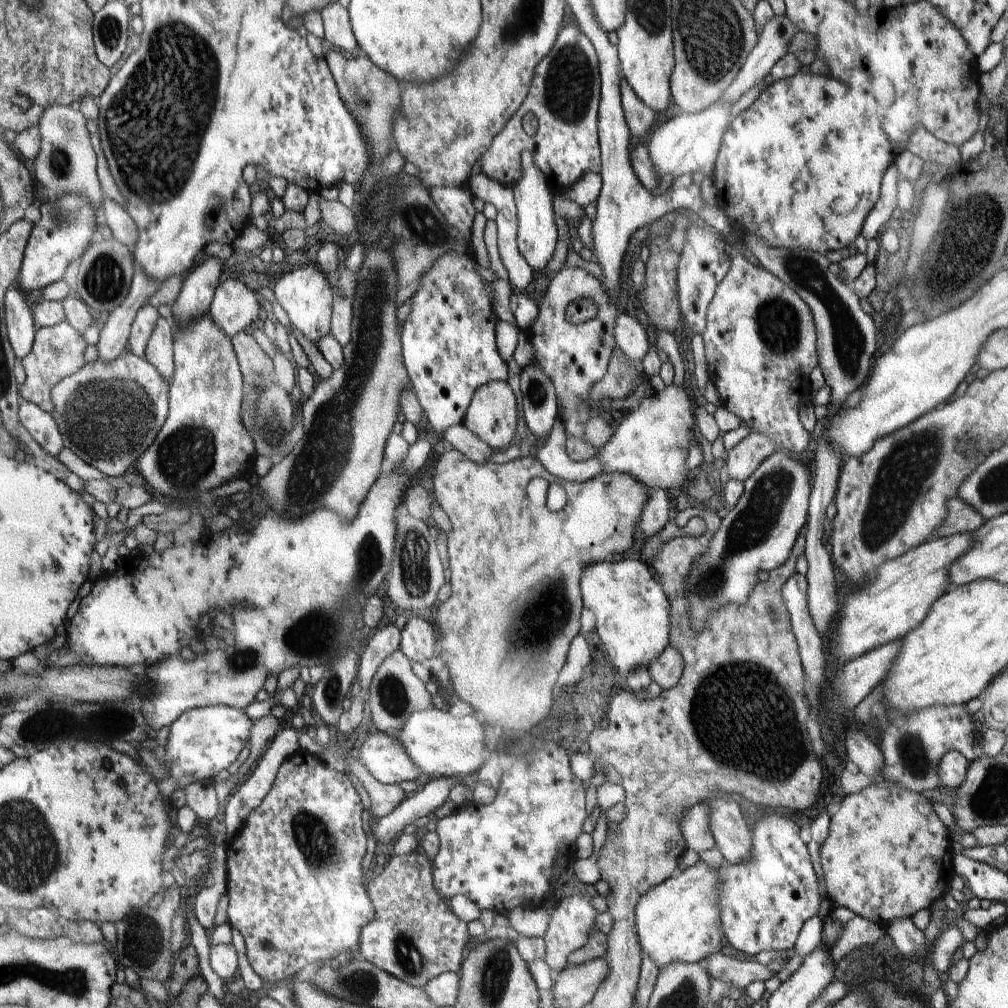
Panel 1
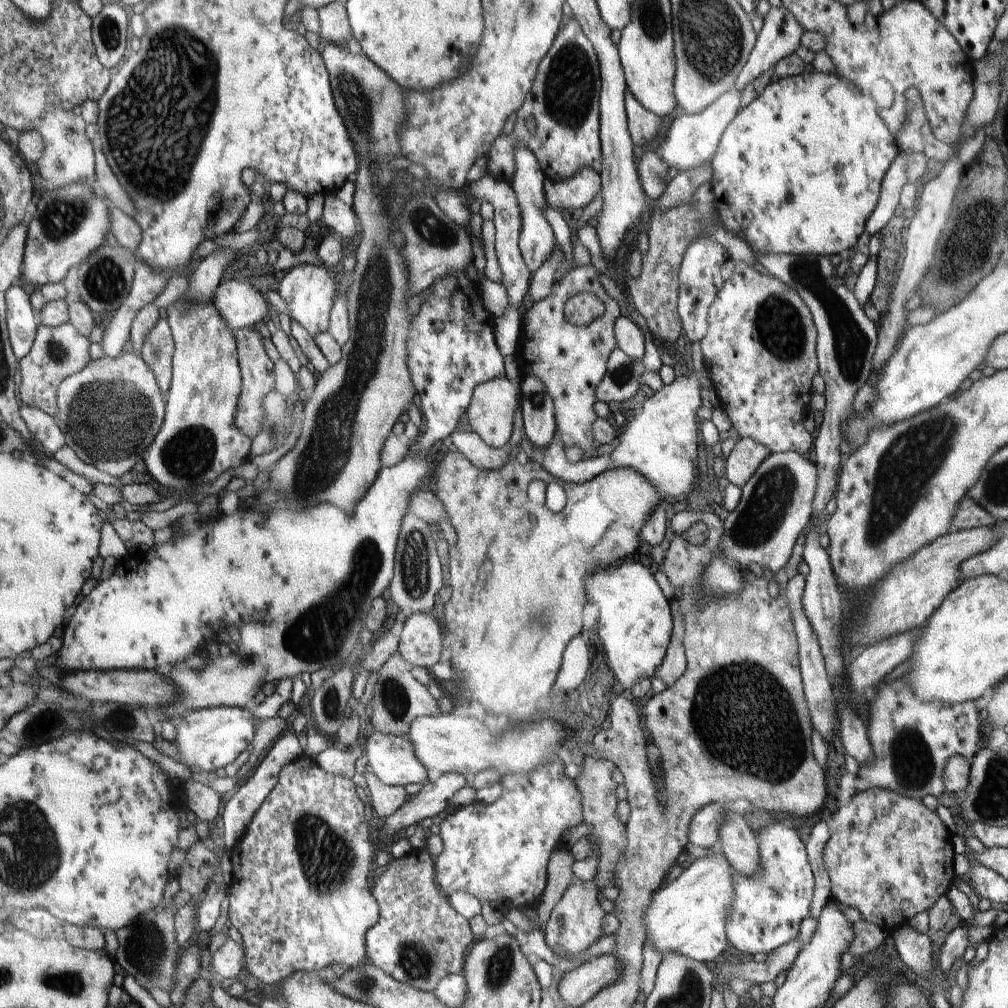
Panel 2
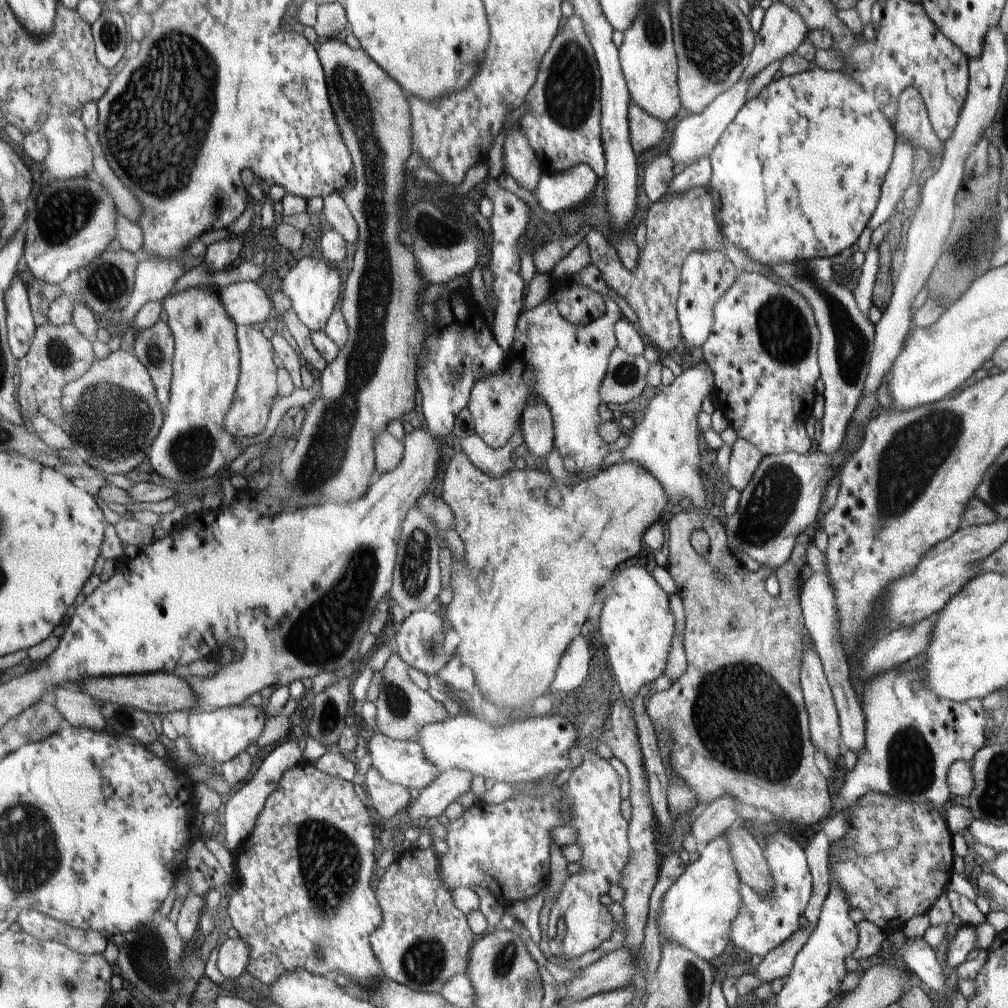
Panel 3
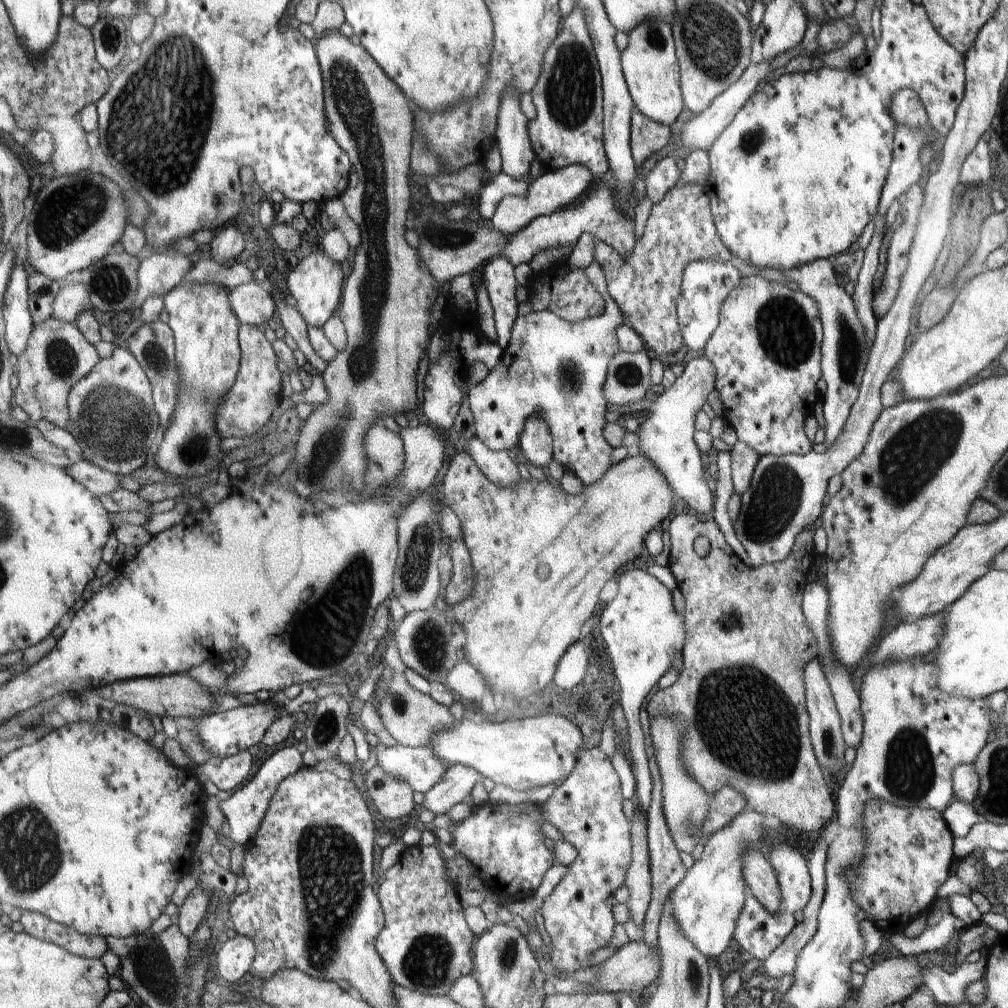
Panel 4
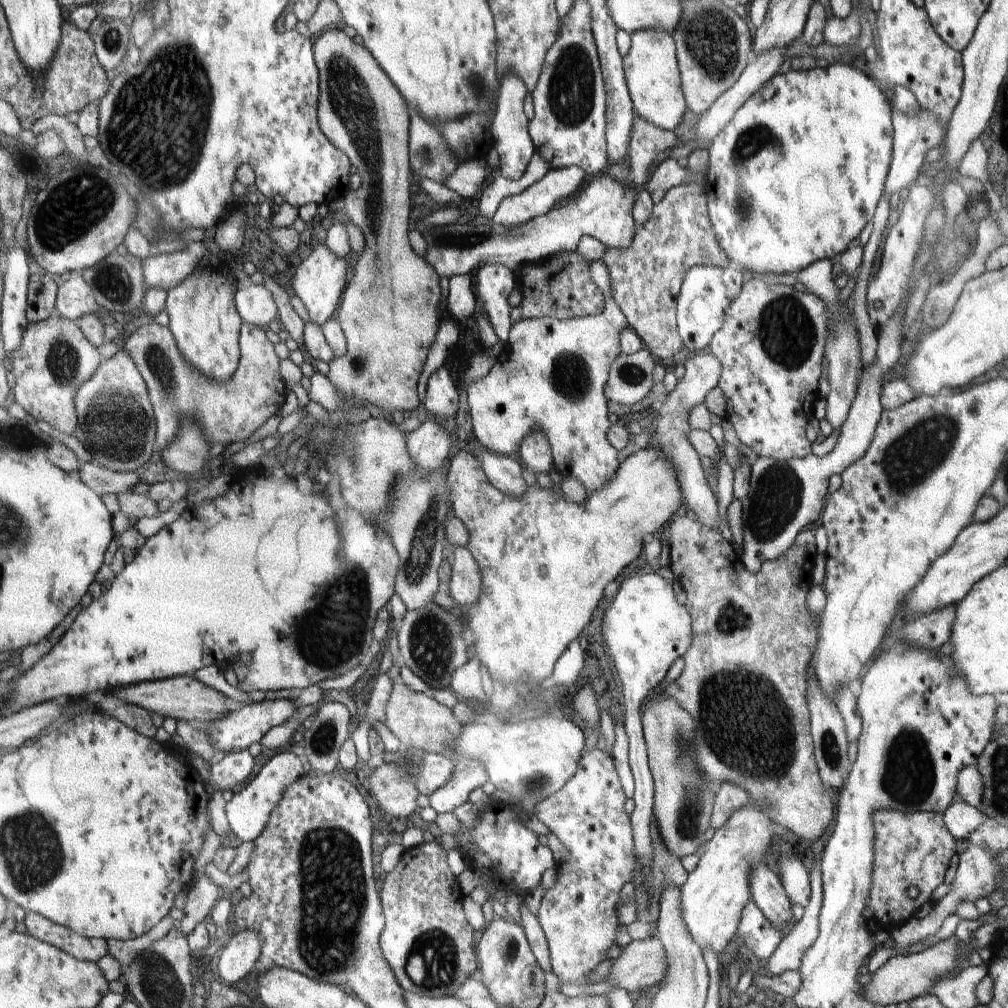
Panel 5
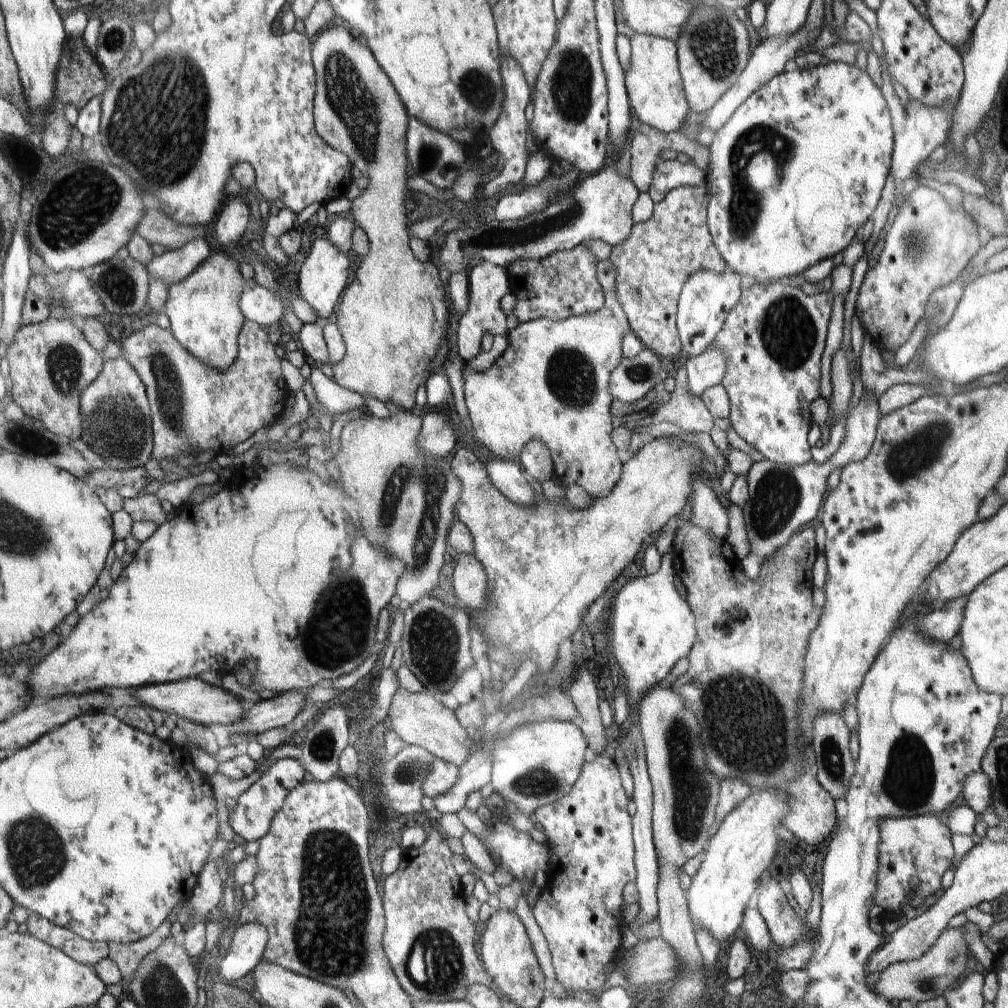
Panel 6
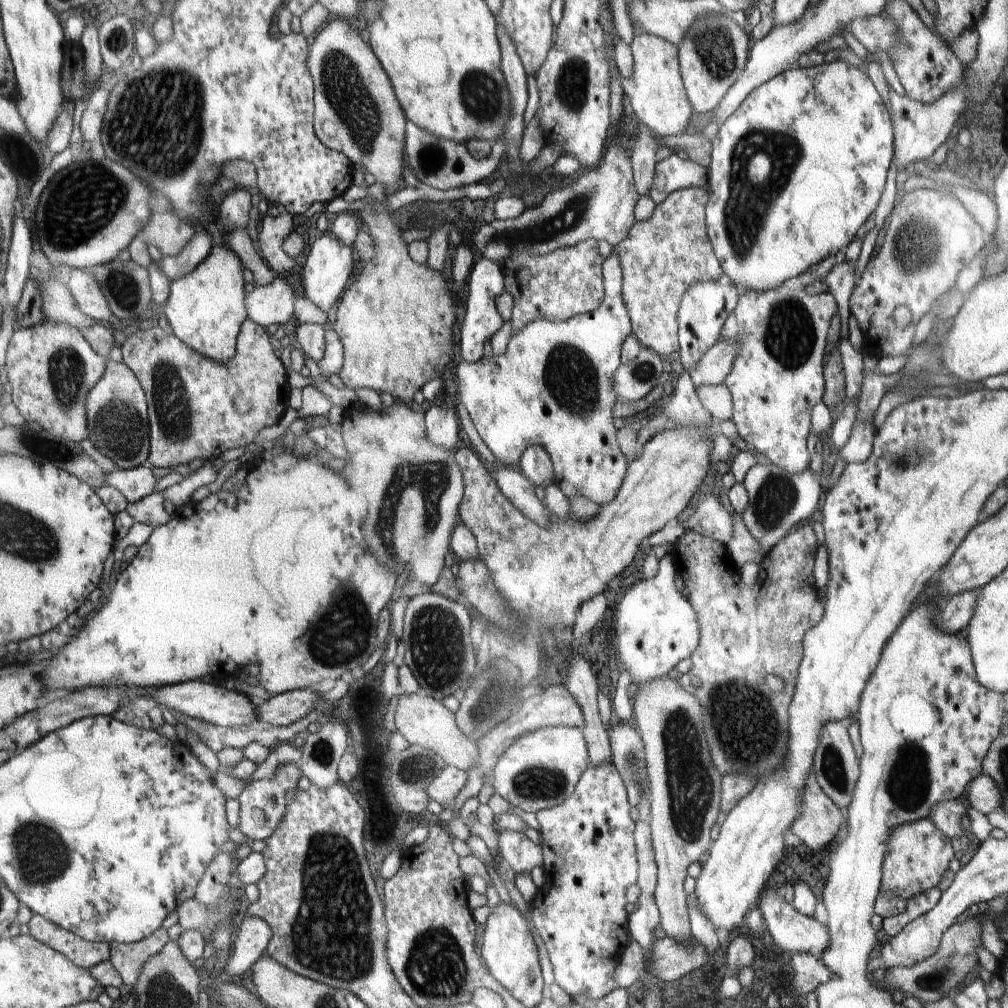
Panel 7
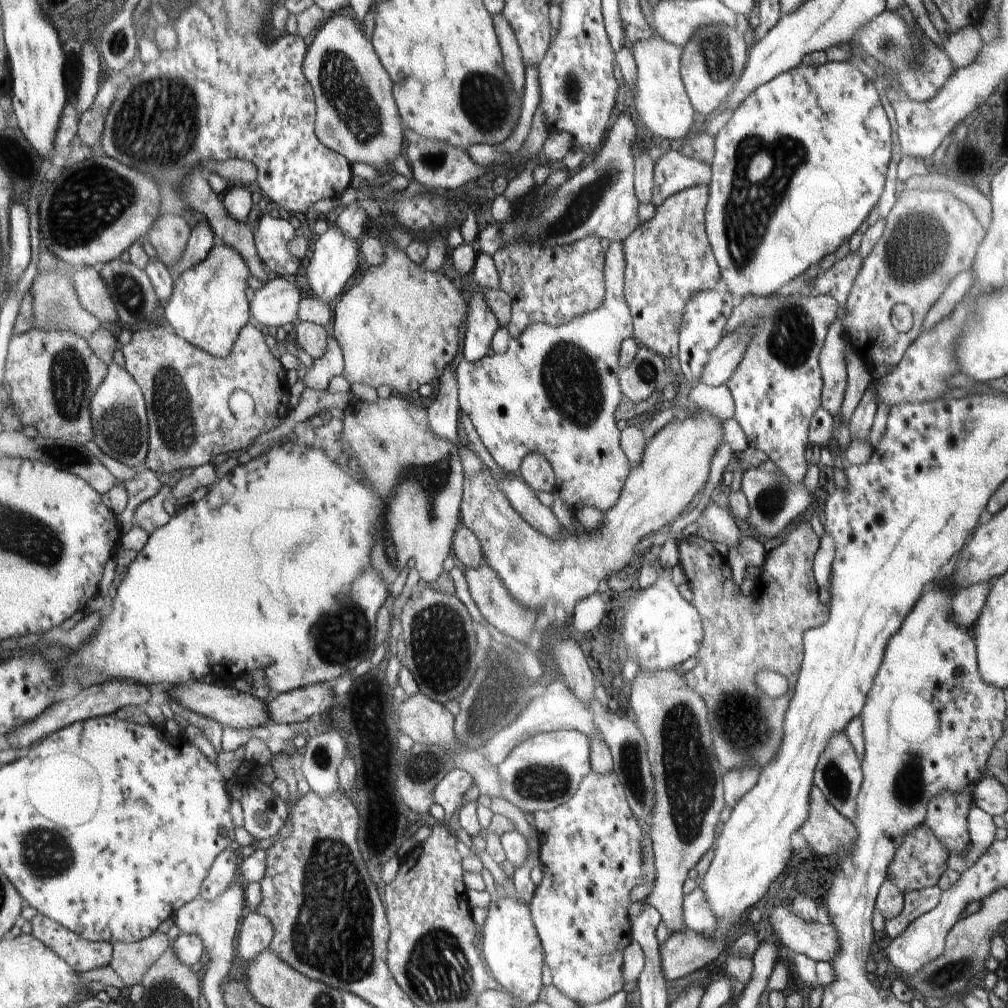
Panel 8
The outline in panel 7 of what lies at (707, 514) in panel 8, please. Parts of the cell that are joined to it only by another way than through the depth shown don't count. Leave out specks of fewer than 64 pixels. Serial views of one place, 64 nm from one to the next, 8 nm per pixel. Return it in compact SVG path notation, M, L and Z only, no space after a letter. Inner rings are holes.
M701 494L696 512L684 522L684 528L701 536L726 544L733 538L733 516L713 494Z

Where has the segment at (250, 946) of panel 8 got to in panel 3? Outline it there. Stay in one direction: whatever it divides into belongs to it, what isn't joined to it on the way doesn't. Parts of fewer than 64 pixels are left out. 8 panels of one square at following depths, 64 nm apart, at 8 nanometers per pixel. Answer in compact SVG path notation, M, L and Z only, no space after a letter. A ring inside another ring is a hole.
M241 937L229 938L218 946L215 956L222 976L235 981L246 970L249 961L249 946Z

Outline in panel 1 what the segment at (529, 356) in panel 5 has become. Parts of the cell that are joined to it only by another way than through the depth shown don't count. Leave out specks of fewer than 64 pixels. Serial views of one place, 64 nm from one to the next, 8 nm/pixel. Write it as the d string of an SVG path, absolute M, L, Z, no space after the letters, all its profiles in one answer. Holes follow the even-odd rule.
M562 267L549 284L544 298L537 304L539 310L537 317L532 321L531 327L524 330L532 343L530 364L540 368L552 381L557 405L561 407L566 402L570 407L560 411L558 416L563 422L565 435L574 436L586 442L584 424L592 417L591 412L586 411L584 407L576 408L590 399L588 396L591 388L607 373L610 357L613 350L617 348L614 329L620 310L611 301L601 282L581 267ZM580 297L594 300L598 312L592 320L575 325L567 320L565 310L570 302ZM492 381L484 386L479 386L474 392L471 403L464 415L462 424L480 437L490 448L502 451L512 444L515 438L516 422L516 399L510 385L504 381Z

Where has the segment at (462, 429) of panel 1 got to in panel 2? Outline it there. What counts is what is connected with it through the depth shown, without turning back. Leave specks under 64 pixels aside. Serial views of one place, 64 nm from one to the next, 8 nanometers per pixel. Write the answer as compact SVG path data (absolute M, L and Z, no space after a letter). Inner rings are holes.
M521 406L516 408L516 412L514 412L512 434L510 440L503 447L488 446L474 431L463 433L455 430L451 434L452 442L458 451L478 468L491 471L500 470L508 462L510 452L522 442L524 437L526 437L526 432L524 432Z

